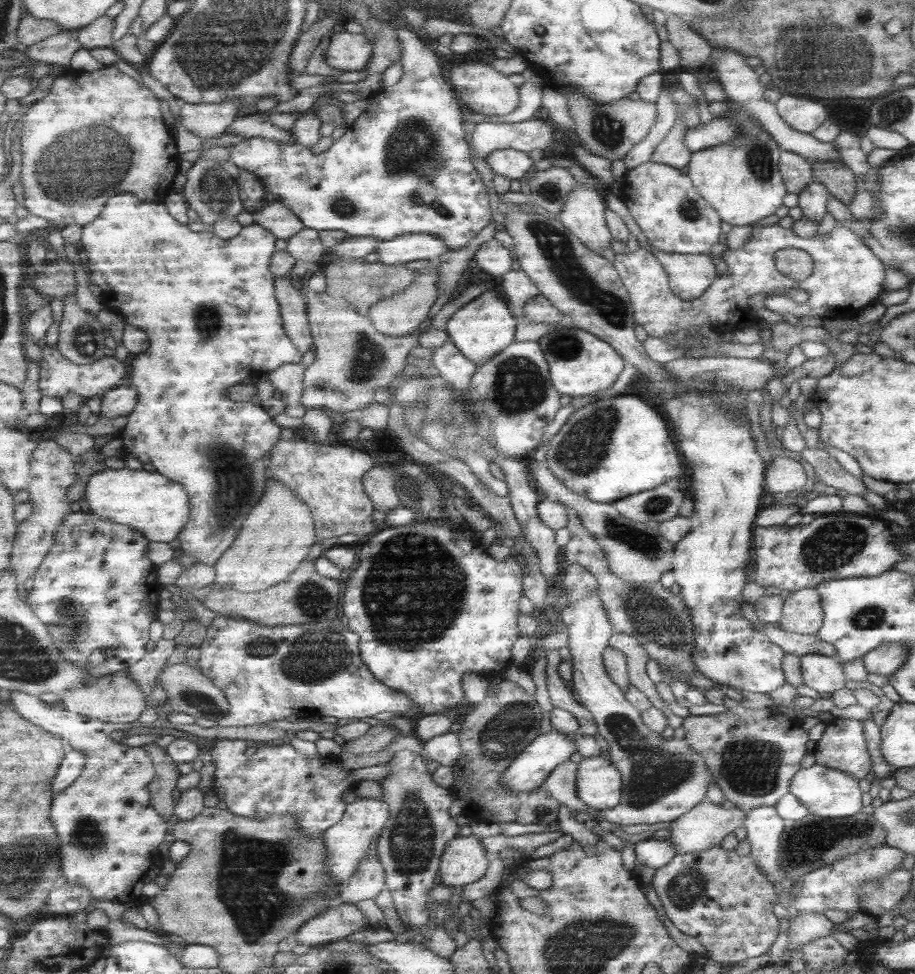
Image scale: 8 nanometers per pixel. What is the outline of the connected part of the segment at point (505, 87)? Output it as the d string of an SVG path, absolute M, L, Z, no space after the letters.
M464 64L454 68L450 75L450 84L456 89L466 110L489 117L508 117L518 107L519 98L519 88L508 77L486 64Z

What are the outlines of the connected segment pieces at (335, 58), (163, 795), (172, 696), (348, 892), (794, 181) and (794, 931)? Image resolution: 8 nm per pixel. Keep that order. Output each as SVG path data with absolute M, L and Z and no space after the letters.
M342 32L331 36L326 53L330 67L346 72L366 71L374 57L375 44L364 34Z
M147 743L149 755L153 758L157 767L157 777L150 785L153 794L154 808L158 809L166 818L175 814L176 810L176 788L178 780L182 778L178 770L177 762L169 755L166 745L162 743Z
M184 664L166 666L160 681L168 693L171 706L174 710L190 714L203 727L217 727L219 722L229 715L231 702L228 695L211 678L208 678L201 669L194 669Z
M379 840L370 848L358 870L342 888L341 895L346 903L357 903L378 898L387 886L387 872L379 851Z
M782 151L779 156L779 172L786 191L799 194L812 180L812 162L798 153Z
M800 914L790 921L788 949L795 953L809 942L831 936L835 924L822 914Z

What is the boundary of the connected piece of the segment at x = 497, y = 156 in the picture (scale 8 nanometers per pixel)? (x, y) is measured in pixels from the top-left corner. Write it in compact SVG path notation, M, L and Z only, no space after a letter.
M513 148L496 150L486 158L492 172L503 178L523 181L532 168L532 158L528 153L520 153Z

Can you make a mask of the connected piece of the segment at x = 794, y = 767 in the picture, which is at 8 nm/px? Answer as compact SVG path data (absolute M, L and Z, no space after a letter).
M724 697L723 705L728 708L726 713L720 713L719 715L690 714L683 719L683 726L686 733L684 739L687 742L687 745L703 758L706 768L711 772L713 782L718 784L722 794L724 795L724 799L733 803L736 808L747 811L760 806L775 806L776 802L778 802L784 794L788 794L792 777L801 769L800 762L802 762L803 756L806 756L807 753L806 743L808 742L809 737L807 732L802 729L802 721L800 719L790 719L786 717L786 715L782 714L780 706L778 705L773 705L772 707L764 709L747 709L746 707L743 707L740 702L735 701L734 699L730 700L730 697Z

